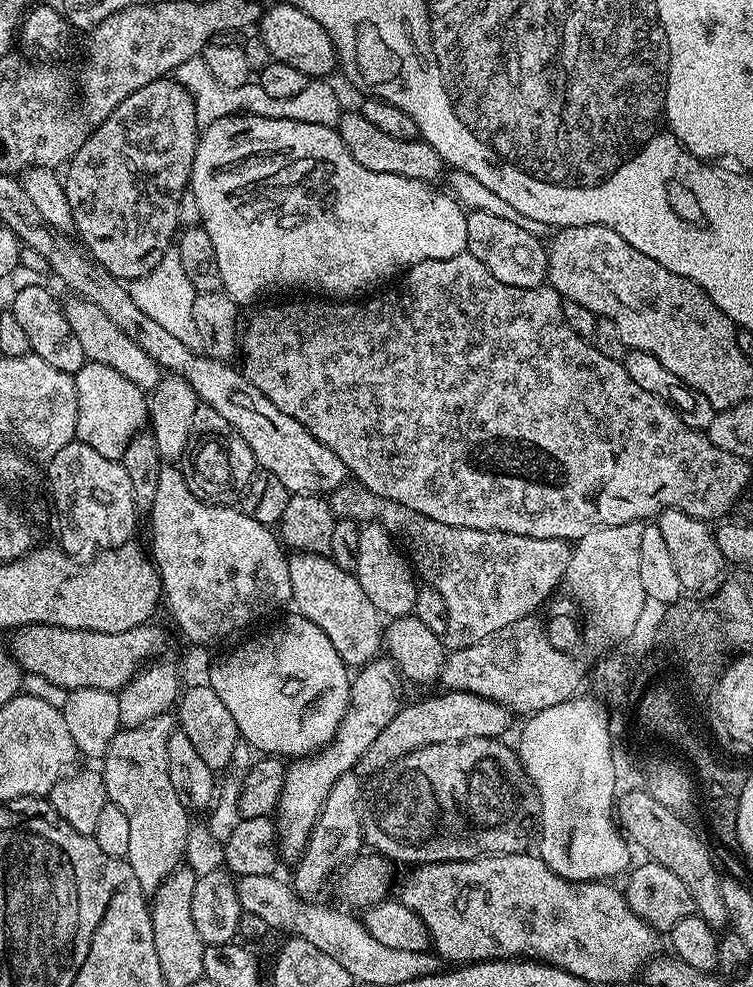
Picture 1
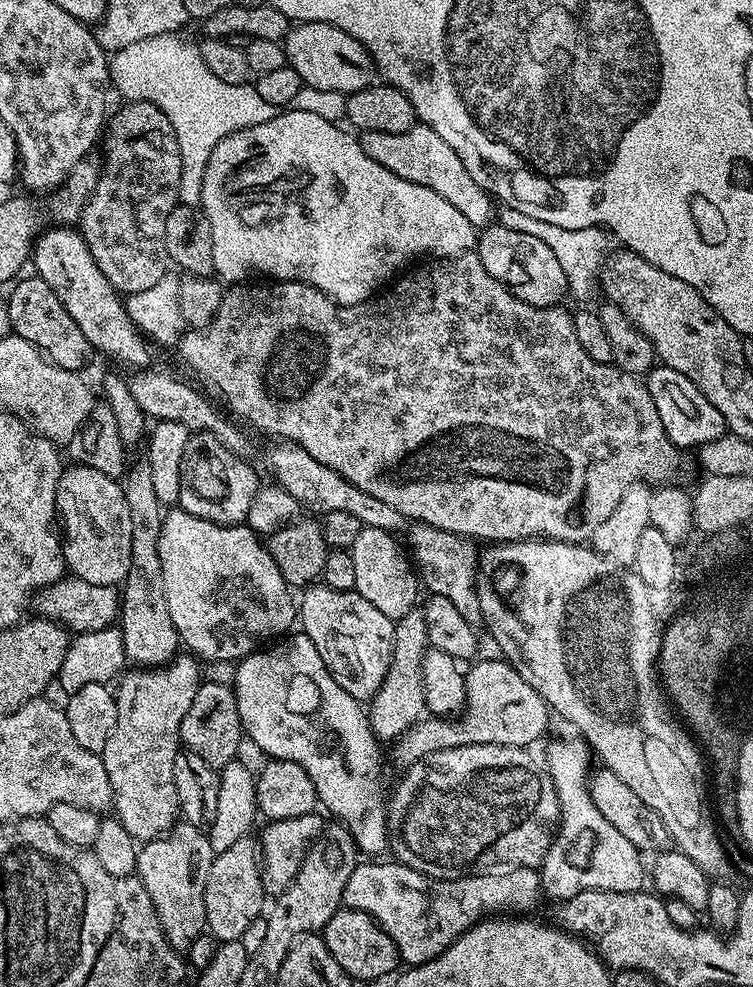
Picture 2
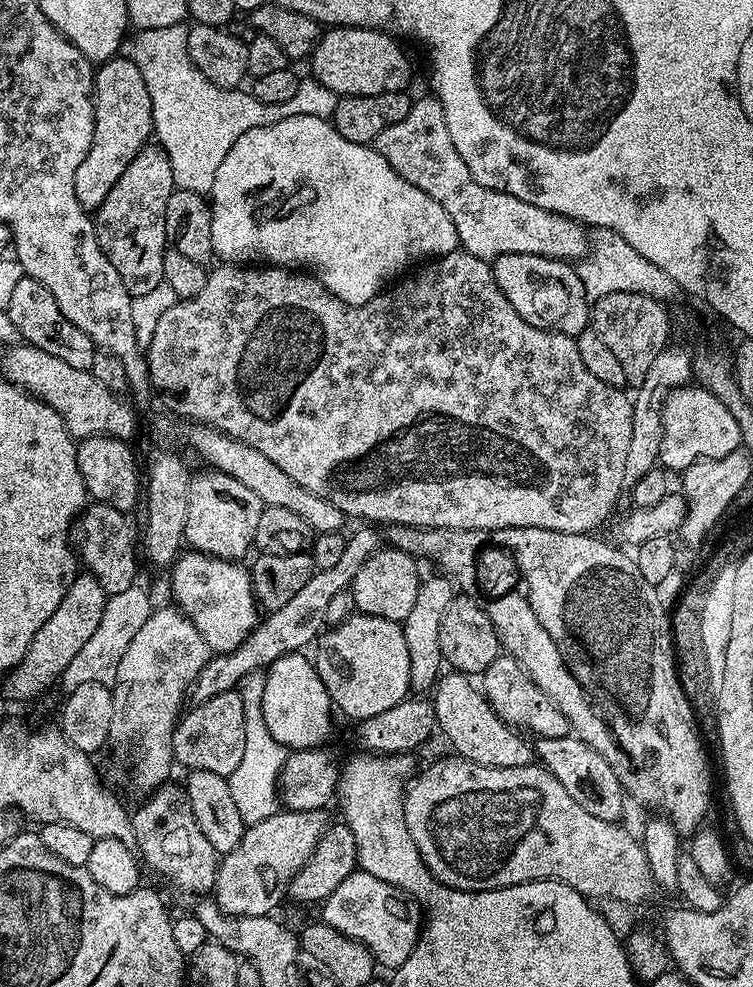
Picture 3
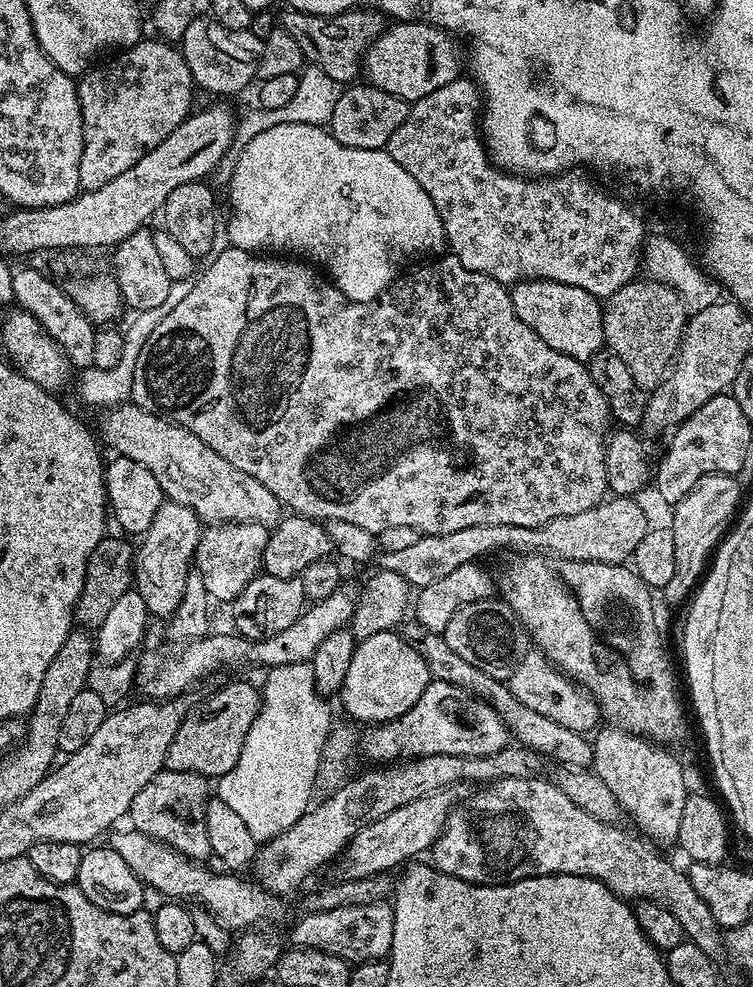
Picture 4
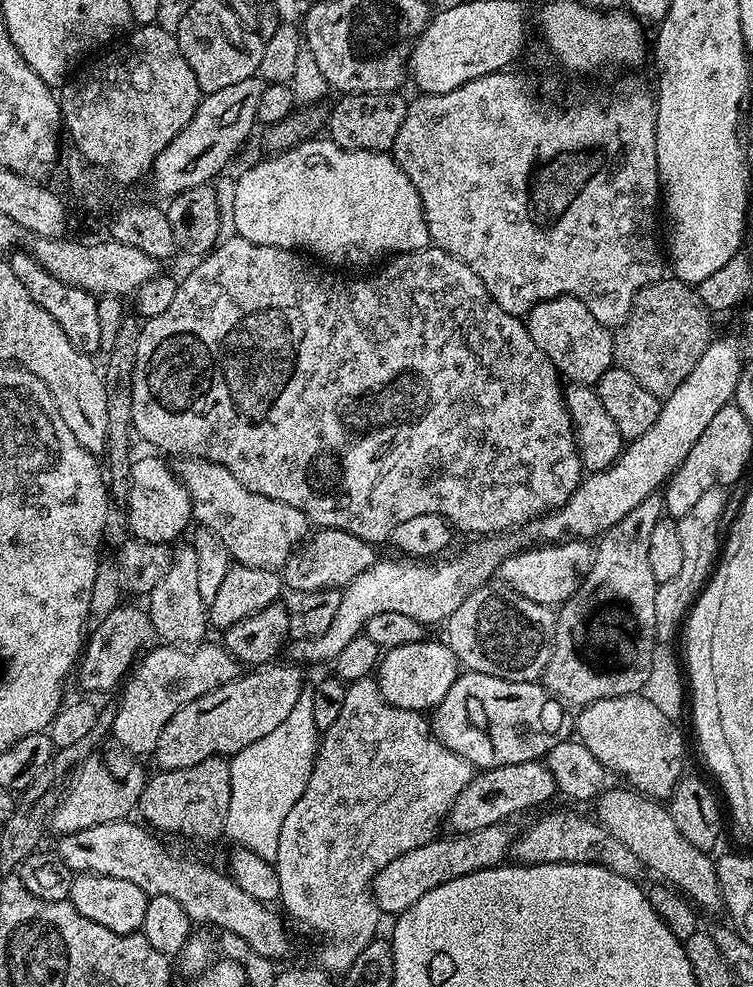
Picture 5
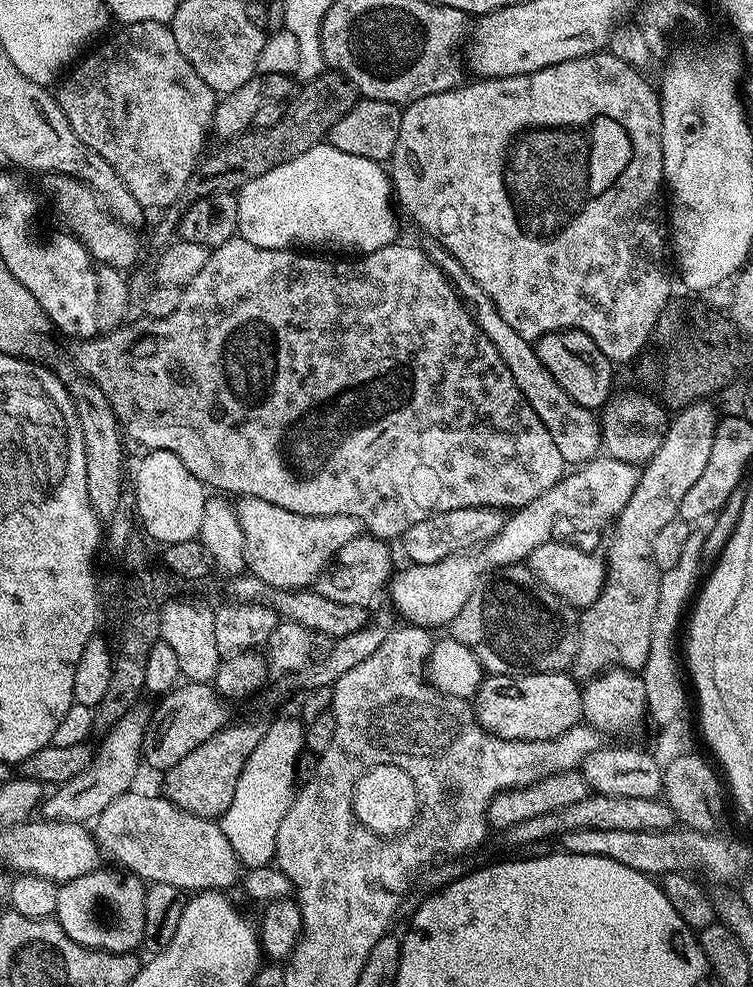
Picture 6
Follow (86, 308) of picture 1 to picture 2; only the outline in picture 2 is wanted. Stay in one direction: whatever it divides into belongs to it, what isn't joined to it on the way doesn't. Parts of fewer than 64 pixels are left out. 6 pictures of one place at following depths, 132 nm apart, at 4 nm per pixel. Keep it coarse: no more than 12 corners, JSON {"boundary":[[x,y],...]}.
{"boundary":[[137,371],[130,394],[153,421],[212,432],[247,453],[237,425],[168,372]]}

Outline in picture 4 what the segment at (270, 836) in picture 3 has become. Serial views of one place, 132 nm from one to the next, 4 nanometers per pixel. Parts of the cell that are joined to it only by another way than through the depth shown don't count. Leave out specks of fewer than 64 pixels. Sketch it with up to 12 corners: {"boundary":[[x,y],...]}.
{"boundary":[[434,754],[349,779],[259,845],[255,879],[281,898],[361,826],[469,780],[539,777],[545,757]]}

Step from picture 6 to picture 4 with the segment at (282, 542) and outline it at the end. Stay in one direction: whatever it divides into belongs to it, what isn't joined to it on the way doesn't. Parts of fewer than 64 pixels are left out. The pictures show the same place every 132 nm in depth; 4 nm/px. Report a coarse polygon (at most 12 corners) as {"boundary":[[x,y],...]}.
{"boundary":[[131,402],[99,439],[208,524],[272,526],[280,500],[198,434]]}

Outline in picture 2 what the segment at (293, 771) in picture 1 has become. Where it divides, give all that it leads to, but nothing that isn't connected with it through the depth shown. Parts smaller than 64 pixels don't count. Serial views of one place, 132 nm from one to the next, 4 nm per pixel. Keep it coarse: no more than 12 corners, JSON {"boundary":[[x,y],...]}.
{"boundary":[[423,611],[395,621],[392,665],[366,708],[381,742],[426,712]]}

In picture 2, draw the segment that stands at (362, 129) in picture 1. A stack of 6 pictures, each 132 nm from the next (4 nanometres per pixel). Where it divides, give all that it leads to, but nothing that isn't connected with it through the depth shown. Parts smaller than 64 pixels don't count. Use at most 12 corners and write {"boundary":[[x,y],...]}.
{"boundary":[[365,132],[390,174],[442,194],[466,222],[493,223],[493,197],[439,134]]}

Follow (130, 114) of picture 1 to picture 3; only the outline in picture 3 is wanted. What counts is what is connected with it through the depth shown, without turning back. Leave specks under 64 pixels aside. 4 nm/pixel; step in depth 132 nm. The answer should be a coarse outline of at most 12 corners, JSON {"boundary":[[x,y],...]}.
{"boundary":[[149,142],[95,209],[122,286],[164,283],[166,150]]}

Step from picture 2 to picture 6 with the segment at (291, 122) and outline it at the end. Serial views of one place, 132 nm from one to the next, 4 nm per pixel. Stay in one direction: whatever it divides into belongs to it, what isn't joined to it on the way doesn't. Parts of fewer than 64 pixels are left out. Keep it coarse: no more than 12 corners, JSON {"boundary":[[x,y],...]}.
{"boundary":[[316,144],[246,182],[239,239],[336,254],[398,240],[379,160]]}

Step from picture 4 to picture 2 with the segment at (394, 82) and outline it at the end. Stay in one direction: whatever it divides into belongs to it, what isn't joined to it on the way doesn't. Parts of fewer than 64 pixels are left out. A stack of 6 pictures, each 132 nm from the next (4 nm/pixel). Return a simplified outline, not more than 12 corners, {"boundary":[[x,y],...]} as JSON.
{"boundary":[[289,27],[287,67],[309,88],[347,94],[374,82],[372,55],[346,30]]}

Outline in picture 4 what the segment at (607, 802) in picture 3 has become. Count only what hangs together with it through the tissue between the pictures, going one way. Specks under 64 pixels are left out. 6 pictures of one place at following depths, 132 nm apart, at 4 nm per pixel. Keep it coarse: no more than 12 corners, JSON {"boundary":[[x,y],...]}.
{"boundary":[[415,618],[398,631],[434,680],[462,686],[502,718],[517,745],[577,770],[593,741],[522,706],[505,681],[450,650]]}

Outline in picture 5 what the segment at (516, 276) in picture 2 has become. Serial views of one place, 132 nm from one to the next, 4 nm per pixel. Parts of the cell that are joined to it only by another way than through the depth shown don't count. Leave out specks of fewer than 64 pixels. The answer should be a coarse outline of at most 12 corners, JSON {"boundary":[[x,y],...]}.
{"boundary":[[573,296],[538,302],[528,333],[557,372],[595,386],[613,333]]}

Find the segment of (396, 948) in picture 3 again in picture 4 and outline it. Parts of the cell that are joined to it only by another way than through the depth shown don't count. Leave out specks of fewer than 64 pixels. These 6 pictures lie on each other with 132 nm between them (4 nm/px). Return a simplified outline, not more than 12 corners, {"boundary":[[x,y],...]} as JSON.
{"boundary":[[384,900],[310,912],[293,945],[349,962],[384,960],[394,942]]}

